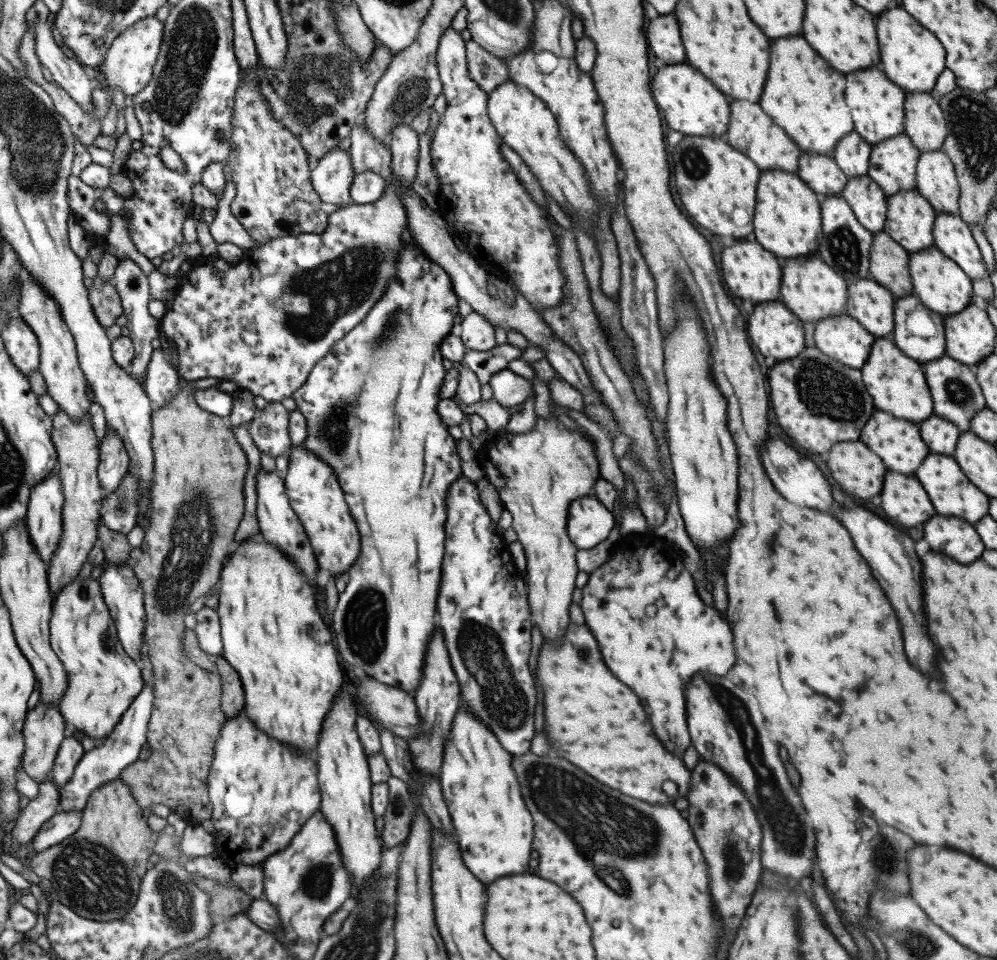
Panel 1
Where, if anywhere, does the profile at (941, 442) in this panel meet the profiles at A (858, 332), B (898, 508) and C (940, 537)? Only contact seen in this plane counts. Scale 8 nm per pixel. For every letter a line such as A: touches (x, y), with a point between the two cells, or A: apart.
A: apart
B: apart
C: apart

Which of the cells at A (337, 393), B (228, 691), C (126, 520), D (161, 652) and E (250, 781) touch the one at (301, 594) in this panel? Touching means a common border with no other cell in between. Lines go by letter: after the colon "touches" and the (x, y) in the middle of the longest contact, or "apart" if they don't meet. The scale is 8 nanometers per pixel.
A: touches (335, 648)
B: touches (238, 679)
C: apart
D: touches (220, 570)
E: touches (273, 737)

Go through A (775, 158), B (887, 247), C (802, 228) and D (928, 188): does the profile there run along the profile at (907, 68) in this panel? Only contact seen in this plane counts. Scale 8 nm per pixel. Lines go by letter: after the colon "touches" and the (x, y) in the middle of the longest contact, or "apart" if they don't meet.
A: apart
B: apart
C: apart
D: apart

